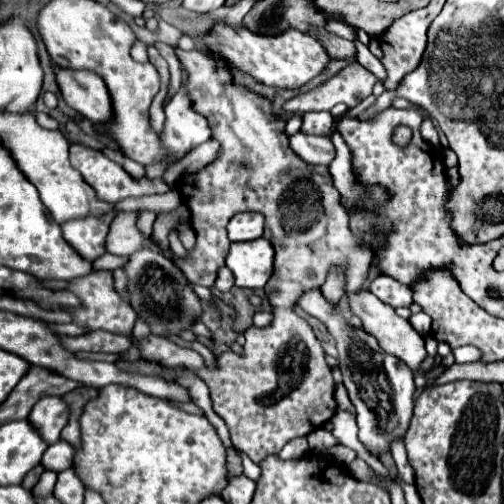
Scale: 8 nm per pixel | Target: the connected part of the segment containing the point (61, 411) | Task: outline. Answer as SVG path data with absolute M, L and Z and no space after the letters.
M44 397L30 411L30 423L42 433L48 443L60 439L60 431L68 423L70 409L62 397Z

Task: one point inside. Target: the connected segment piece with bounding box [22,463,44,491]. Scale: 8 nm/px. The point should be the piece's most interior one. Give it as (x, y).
(33, 477)

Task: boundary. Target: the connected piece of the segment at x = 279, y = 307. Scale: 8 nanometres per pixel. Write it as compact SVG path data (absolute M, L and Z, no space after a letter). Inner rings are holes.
M176 49L176 53L190 73L188 89L190 89L190 99L194 103L194 109L198 113L206 115L206 119L210 121L214 139L220 141L220 145L222 145L218 159L212 165L204 167L196 175L182 177L182 181L178 183L180 195L192 211L192 227L196 231L194 251L190 251L188 259L178 257L178 265L182 265L182 271L190 283L212 287L218 277L218 269L226 265L226 255L230 249L230 239L226 233L228 221L236 213L242 213L242 211L264 213L266 215L264 237L272 241L274 251L276 251L274 275L270 277L270 281L264 287L266 297L272 305L272 321L270 321L270 325L266 325L262 329L260 327L246 329L244 353L236 355L234 351L226 351L226 353L216 355L216 369L208 369L202 356L195 350L178 347L176 343L172 343L164 337L158 337L158 335L148 335L146 339L140 339L136 343L136 347L140 351L140 359L144 359L144 361L156 361L166 367L185 366L194 375L198 375L210 389L210 399L212 399L214 411L216 411L216 415L220 415L224 419L224 423L230 431L232 445L236 449L240 449L242 453L246 453L254 463L260 463L268 455L276 455L290 439L308 435L316 427L322 427L322 423L332 419L332 415L336 413L336 399L334 399L336 383L332 379L330 367L326 365L324 351L318 351L318 341L314 341L314 337L302 335L300 319L294 313L296 301L308 289L320 289L324 285L330 267L344 265L344 275L346 275L344 293L348 297L350 313L360 317L362 329L378 341L378 345L384 353L398 357L410 369L418 369L422 359L426 357L424 339L420 333L414 331L414 327L406 319L398 317L390 305L382 303L376 295L372 295L362 285L362 281L368 279L372 258L381 243L382 236L374 233L375 242L372 243L364 238L356 238L350 233L346 211L340 205L340 193L332 183L332 175L330 175L328 167L314 167L314 165L308 165L302 159L298 159L298 155L288 147L288 135L284 133L286 123L272 113L270 101L264 97L258 97L256 93L252 93L244 87L238 87L232 81L232 75L226 67L216 65L216 61L212 61L206 53L202 53L198 49L196 51ZM366 243L369 244L367 249L364 247Z

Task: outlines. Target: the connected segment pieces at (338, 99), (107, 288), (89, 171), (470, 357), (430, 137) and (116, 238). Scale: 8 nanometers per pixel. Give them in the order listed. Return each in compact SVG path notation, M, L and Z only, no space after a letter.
M358 63L348 65L336 77L332 77L326 85L322 85L322 87L310 91L310 93L296 95L294 99L286 101L282 109L288 111L288 113L308 113L308 111L330 111L336 103L346 103L348 107L356 107L362 99L366 99L368 95L372 95L372 87L378 81L370 71L366 71L364 67L356 67L356 65Z
M92 271L86 277L70 281L68 289L72 293L78 293L78 297L82 299L82 307L78 307L78 309L66 309L66 311L72 313L76 325L82 325L82 327L88 327L88 329L106 329L110 333L120 333L120 335L128 335L132 331L132 325L136 321L136 313L114 291L112 271Z
M72 145L70 147L70 163L74 169L78 169L84 177L84 181L96 191L98 199L100 201L106 201L106 203L118 203L126 197L142 197L142 195L152 195L152 193L166 193L170 191L170 187L162 181L162 179L156 179L156 181L150 181L148 177L136 181L132 179L118 163L110 161L108 157L104 157L100 151L94 151L90 147L84 147L84 145Z
M467 345L456 349L452 349L455 358L455 363L464 364L472 363L480 360L482 353L476 347Z
M426 117L426 119L422 121L422 125L420 125L420 135L422 135L424 141L428 141L428 143L432 143L432 145L438 145L438 143L440 143L438 131L436 131L432 119L428 119L428 117Z
M120 213L106 237L106 251L112 255L132 255L144 247L144 237L136 227L138 213Z

